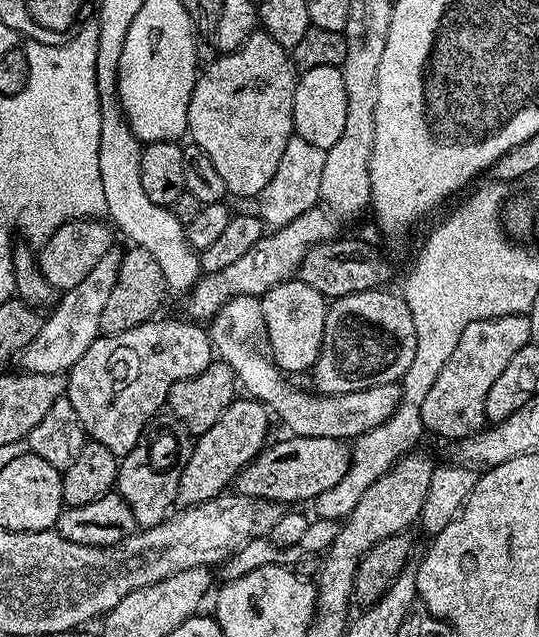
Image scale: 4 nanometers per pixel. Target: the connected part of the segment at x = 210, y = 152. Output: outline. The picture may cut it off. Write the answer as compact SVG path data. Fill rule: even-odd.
M256 32L228 54L219 54L214 62L206 63L196 77L193 96L189 100L187 134L190 141L201 148L213 160L221 180L225 180L228 195L239 198L258 199L261 188L269 184L277 164L281 161L281 152L285 144L293 137L293 96L297 71L291 60L288 47L277 44L273 36L265 32Z

